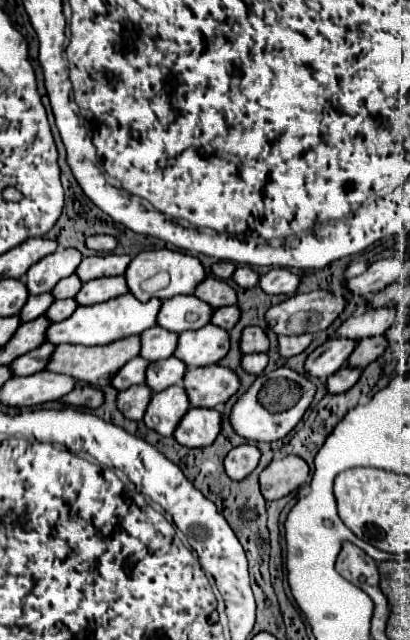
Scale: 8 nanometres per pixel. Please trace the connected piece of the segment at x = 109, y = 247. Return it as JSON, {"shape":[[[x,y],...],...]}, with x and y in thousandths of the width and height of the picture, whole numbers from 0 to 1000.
{"shape":[[[222,367],[222,370],[212,370],[207,380],[227,392],[256,392],[256,395],[266,395],[266,392],[276,392],[285,386],[290,377],[276,367]]]}

